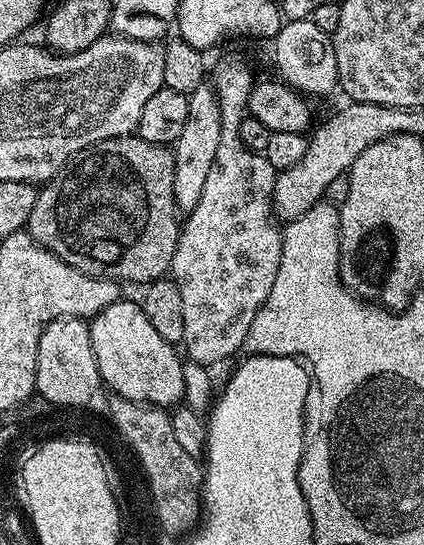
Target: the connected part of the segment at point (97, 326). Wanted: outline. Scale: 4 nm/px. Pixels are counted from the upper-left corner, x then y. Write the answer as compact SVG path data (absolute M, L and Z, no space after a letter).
M120 299L109 303L105 311L90 318L89 328L93 339L93 355L97 359L99 375L104 386L111 388L116 397L124 397L130 401L140 401L142 405L158 405L175 407L184 400L185 381L182 379L184 362L175 354L176 346L161 338L149 318L145 315L142 304L138 300Z

